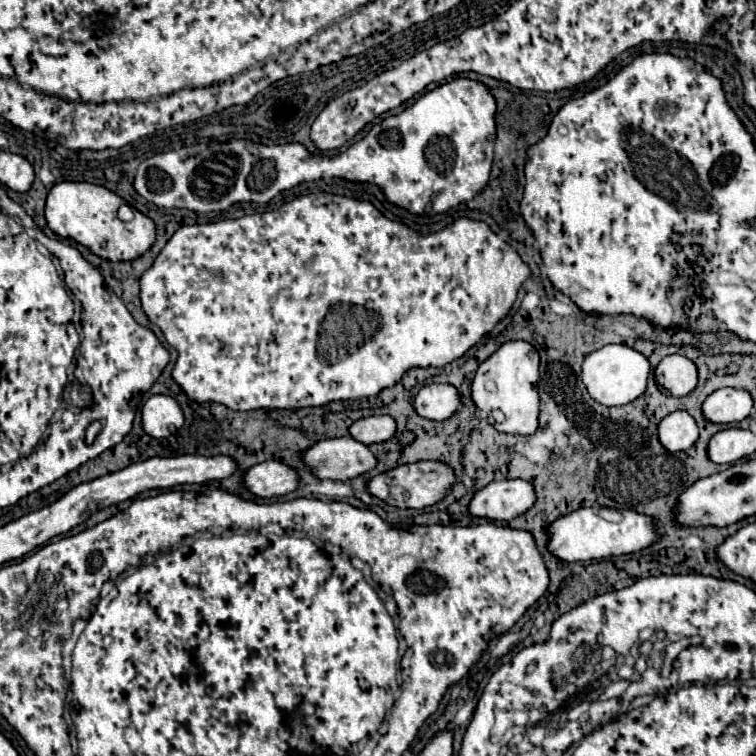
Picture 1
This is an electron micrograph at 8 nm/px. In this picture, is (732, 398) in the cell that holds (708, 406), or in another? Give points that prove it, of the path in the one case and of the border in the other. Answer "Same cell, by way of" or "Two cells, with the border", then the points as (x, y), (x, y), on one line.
Same cell, by way of (720, 402)

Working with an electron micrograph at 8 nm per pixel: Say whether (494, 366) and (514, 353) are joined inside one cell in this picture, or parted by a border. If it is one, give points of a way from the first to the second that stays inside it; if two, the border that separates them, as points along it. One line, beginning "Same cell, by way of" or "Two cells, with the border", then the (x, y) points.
Same cell, by way of (505, 364)

